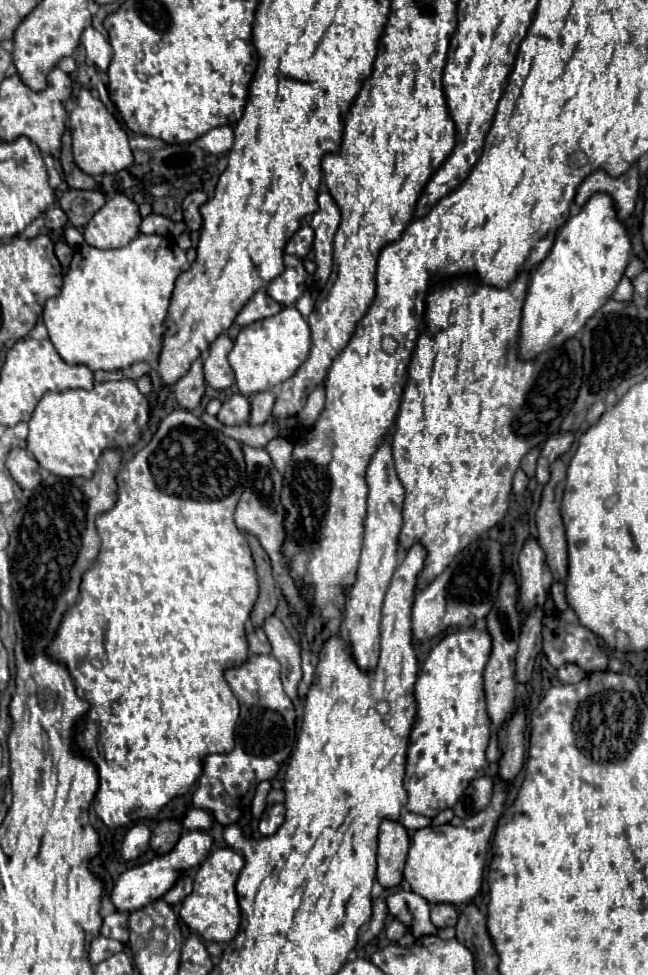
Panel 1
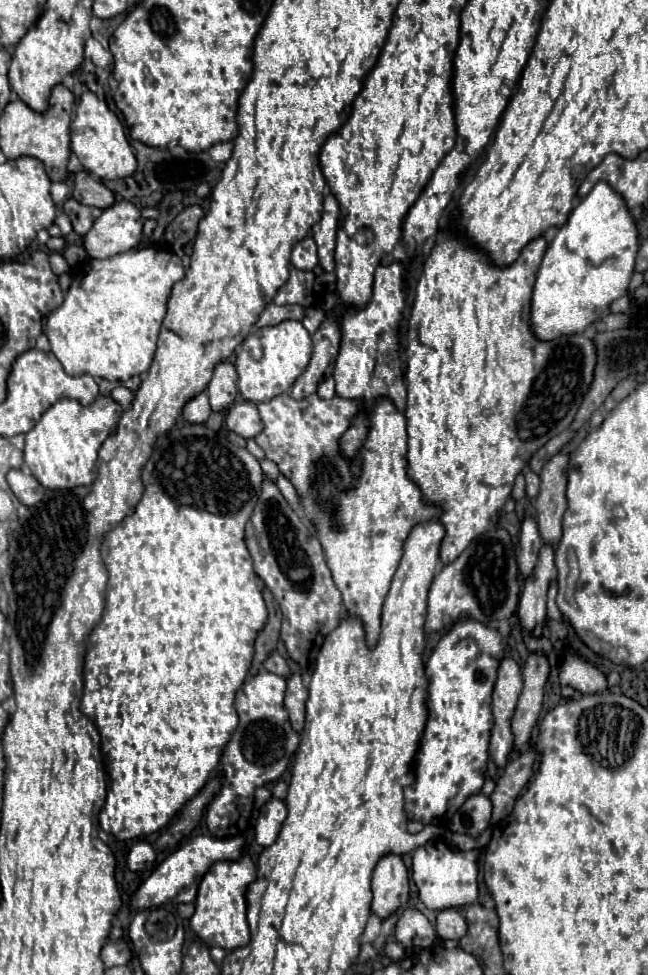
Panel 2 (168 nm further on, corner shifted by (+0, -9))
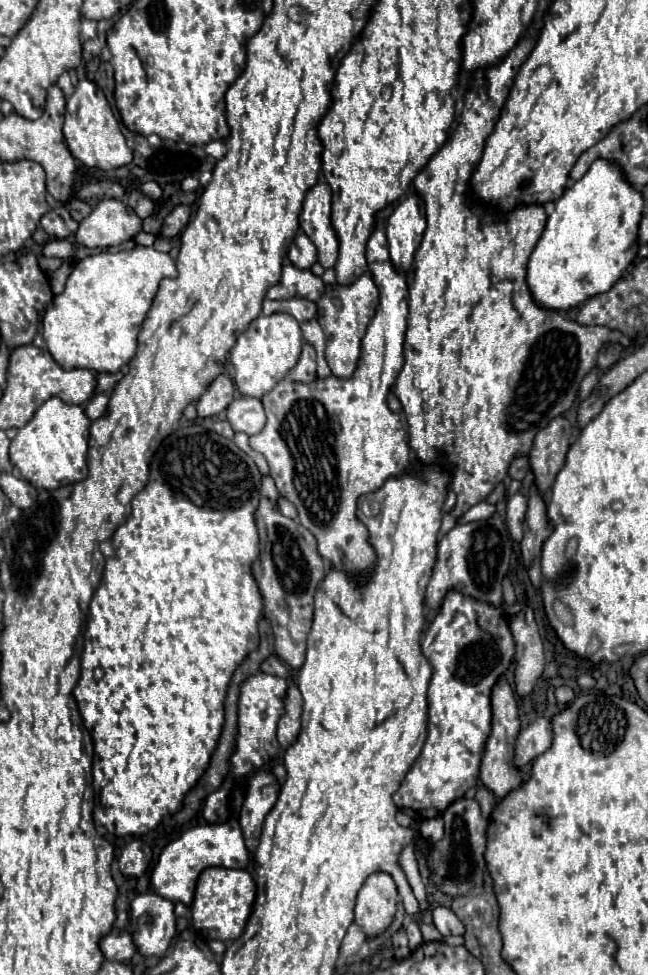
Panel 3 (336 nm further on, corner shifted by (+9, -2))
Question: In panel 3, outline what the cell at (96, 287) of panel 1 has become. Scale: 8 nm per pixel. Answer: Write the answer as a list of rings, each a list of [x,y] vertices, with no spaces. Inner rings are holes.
[[[151,246],[117,254],[99,252],[79,260],[65,290],[53,298],[43,316],[43,338],[55,362],[61,368],[119,372],[137,352],[137,336],[165,276],[177,276],[175,262]]]

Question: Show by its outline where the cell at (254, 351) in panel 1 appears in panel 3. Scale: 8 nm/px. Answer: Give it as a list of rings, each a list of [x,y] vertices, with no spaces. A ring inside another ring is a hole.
[[[271,314],[271,316],[259,316],[259,318],[255,318],[249,324],[249,328],[237,338],[237,344],[231,348],[231,356],[229,358],[231,358],[231,364],[235,366],[235,386],[237,386],[237,390],[243,396],[253,396],[253,398],[265,396],[297,364],[299,352],[301,352],[301,344],[303,344],[303,334],[301,334],[299,322],[293,316]]]

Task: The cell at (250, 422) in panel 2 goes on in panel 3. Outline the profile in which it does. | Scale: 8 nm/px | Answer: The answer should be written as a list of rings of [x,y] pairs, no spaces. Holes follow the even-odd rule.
[[[241,396],[235,398],[227,408],[227,420],[235,432],[245,432],[253,436],[265,426],[265,412],[259,398]]]

